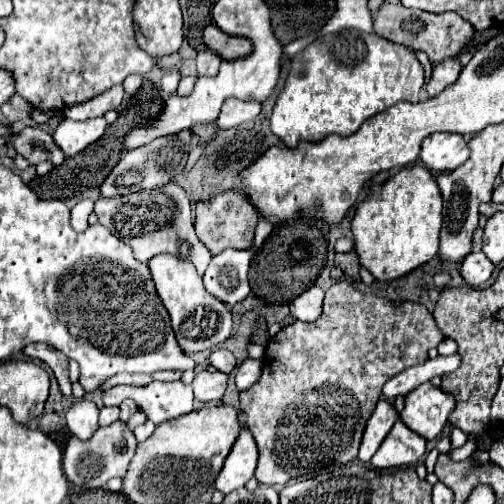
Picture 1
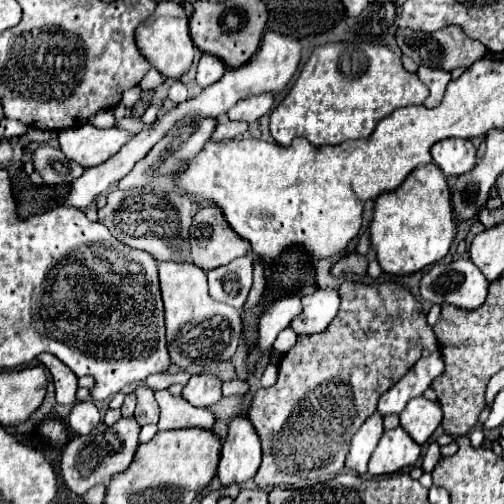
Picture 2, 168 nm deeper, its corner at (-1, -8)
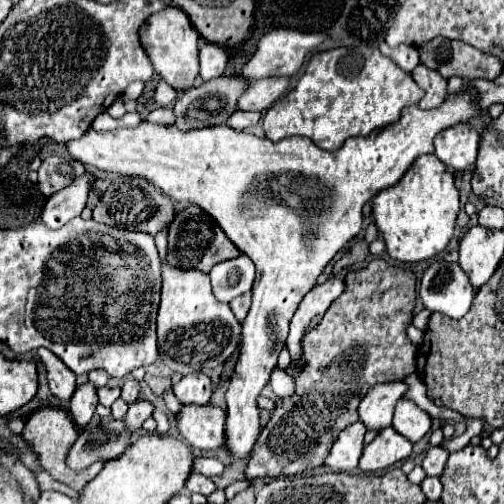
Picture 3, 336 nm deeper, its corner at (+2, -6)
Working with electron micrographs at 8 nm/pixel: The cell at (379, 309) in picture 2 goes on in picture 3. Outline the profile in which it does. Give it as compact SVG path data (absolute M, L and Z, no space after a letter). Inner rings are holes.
M375 258L367 268L349 272L345 276L343 294L329 306L319 326L303 336L303 354L299 358L299 372L293 376L295 394L289 398L277 398L269 422L261 430L255 452L249 458L245 474L249 478L295 478L303 472L325 466L325 456L337 438L337 434L359 420L359 398L377 382L403 380L417 372L417 348L407 338L407 326L413 320L415 308L415 274Z

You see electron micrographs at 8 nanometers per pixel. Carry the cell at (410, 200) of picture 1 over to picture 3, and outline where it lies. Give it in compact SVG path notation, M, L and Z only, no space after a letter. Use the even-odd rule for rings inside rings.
M433 154L417 158L417 162L405 172L405 176L401 178L401 182L397 182L397 186L391 186L389 190L383 190L381 194L377 194L377 198L373 198L375 224L383 236L387 254L397 262L421 262L443 252L453 236L457 212L459 212L459 190L455 188L453 172Z

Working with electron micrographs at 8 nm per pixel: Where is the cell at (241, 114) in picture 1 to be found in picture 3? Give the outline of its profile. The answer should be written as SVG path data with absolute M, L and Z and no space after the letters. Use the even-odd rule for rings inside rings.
M267 78L261 82L253 82L239 98L237 108L263 112L283 96L287 86L289 86L289 78Z

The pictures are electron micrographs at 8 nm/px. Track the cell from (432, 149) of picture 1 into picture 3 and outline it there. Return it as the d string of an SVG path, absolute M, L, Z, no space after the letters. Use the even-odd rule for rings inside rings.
M469 124L451 126L441 134L437 134L433 144L435 144L435 156L445 166L449 166L451 170L467 170L477 160L479 134Z

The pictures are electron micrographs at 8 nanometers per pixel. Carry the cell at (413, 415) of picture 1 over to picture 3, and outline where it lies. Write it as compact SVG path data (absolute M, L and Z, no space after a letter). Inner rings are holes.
M401 398L401 402L397 402L395 406L393 428L407 440L419 442L431 428L431 416L425 410L421 410L415 402Z

